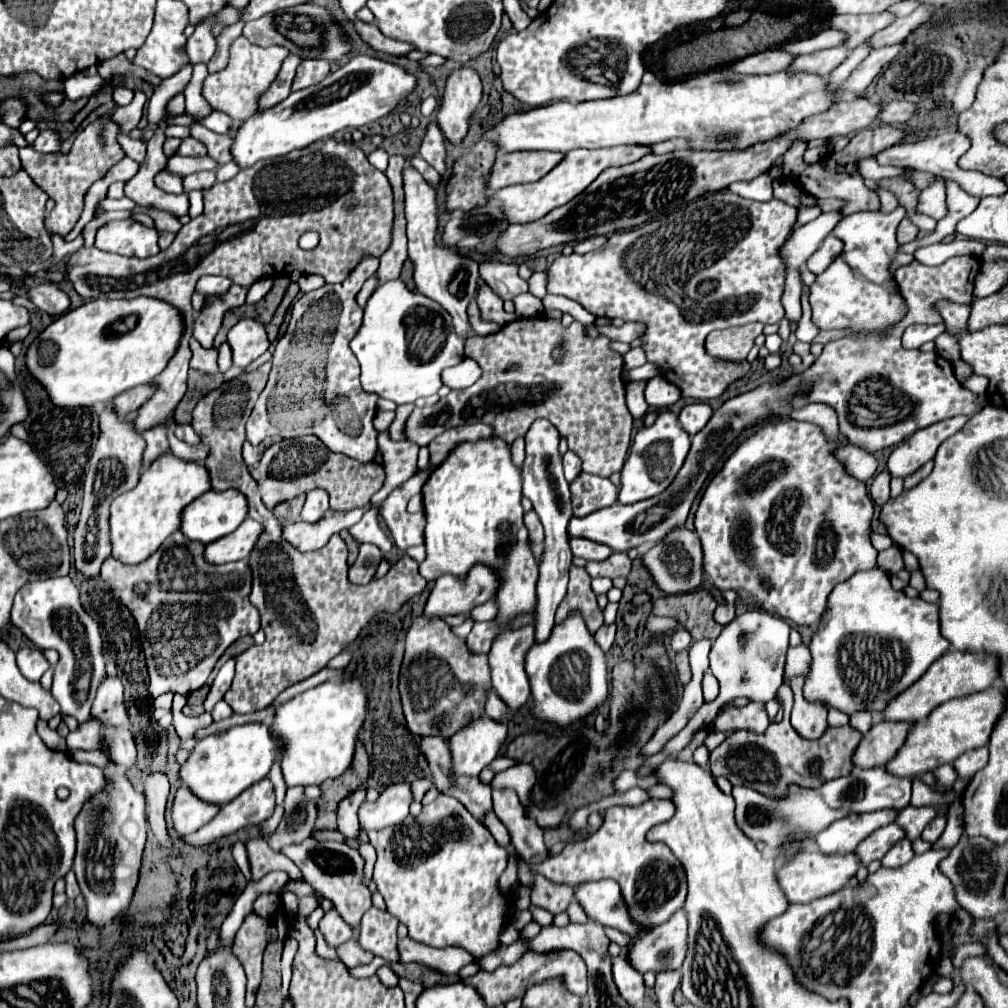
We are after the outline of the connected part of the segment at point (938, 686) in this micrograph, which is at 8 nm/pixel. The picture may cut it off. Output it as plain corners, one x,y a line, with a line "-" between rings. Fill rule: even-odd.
946,652
940,656
928,670
926,674
914,682
910,688
900,692
896,698
890,700
890,704
880,712
882,720
888,722
908,722
916,724
918,720
924,720
936,706
960,698
960,696
970,696
976,692
986,690
998,676
998,658
994,656
984,656
984,654
970,654
970,652

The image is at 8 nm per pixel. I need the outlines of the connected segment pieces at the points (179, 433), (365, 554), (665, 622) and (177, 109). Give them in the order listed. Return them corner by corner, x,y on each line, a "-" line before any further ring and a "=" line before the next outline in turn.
178,424
176,430
174,430
174,434
176,434
176,438
184,440
184,442
190,444
190,446
198,446
198,444
202,442
200,436
194,432
194,428
192,428
190,424
=
372,544
360,546
356,562
348,568
348,578
352,584
368,584
382,560
382,552
=
650,616
648,622
646,622
646,626
648,626
652,632
656,632
656,634
666,632
666,630
678,630
678,628
680,628
678,622
674,622
672,618
662,618
662,616
=
182,92
176,94
176,96
166,104
166,114
168,114
170,118
184,114
184,94
182,94

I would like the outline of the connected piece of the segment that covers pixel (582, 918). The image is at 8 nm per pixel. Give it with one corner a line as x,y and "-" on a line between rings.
576,900
570,903
570,905
567,908
567,913
572,923
584,924
584,922
588,920
586,912
582,910
582,906
580,906
580,904
576,902

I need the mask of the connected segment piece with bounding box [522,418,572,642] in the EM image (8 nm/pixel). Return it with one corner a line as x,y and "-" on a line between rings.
546,418
534,420
530,430
526,432
526,460
522,464
522,480
524,480
522,494
526,488
524,496
532,502
534,512
540,516
542,526
544,526
544,544
538,556
540,578
538,578
538,588
536,588
536,594
538,594
536,642
540,642
542,638
548,638
554,626
554,616
556,616
560,602
566,596
568,570
572,566
572,550
568,546
568,522
572,518
572,506
570,506
568,482
562,472
562,456
558,450
558,442
560,442
560,432

